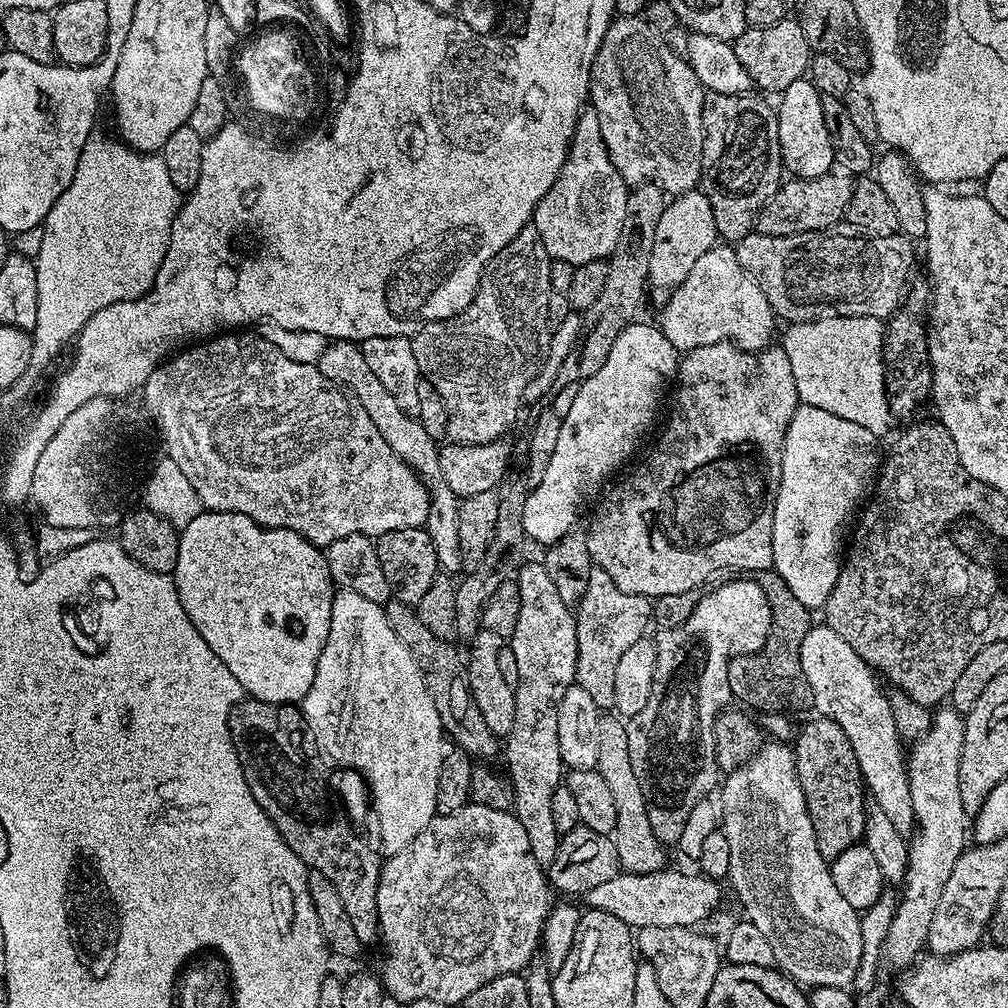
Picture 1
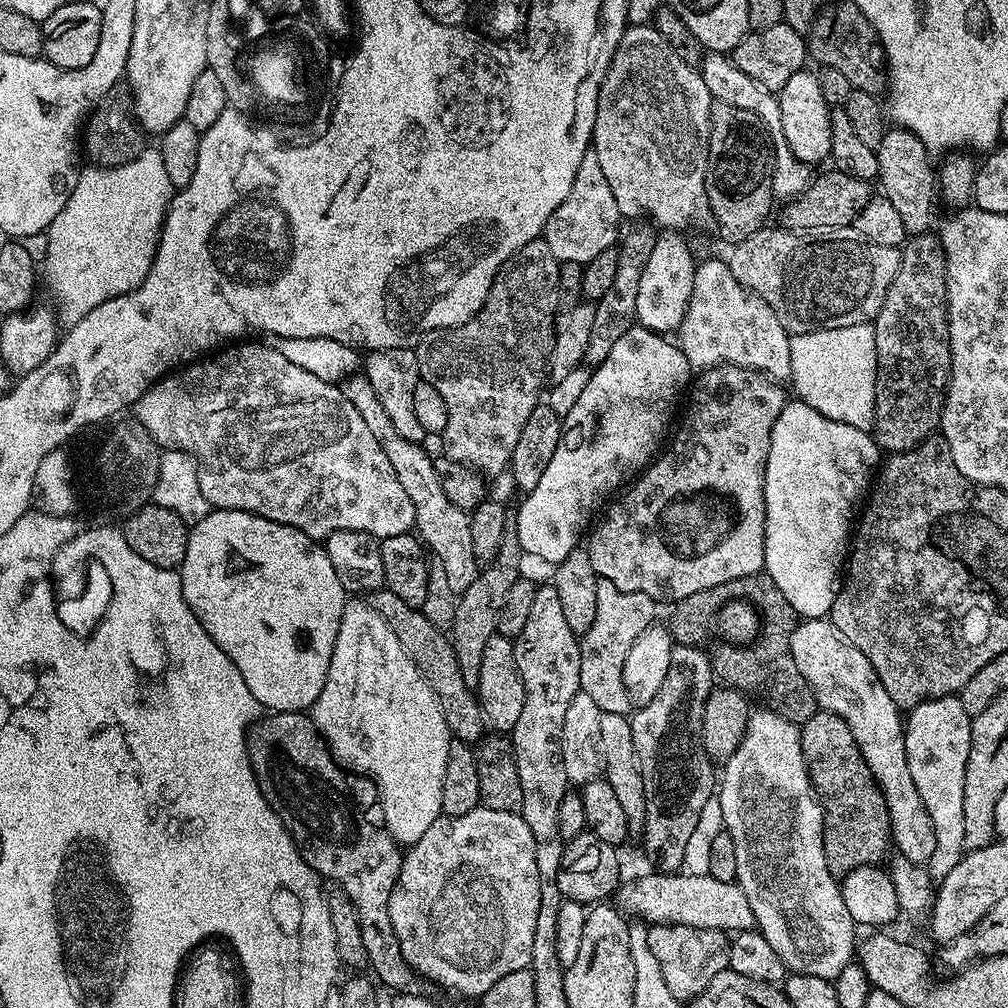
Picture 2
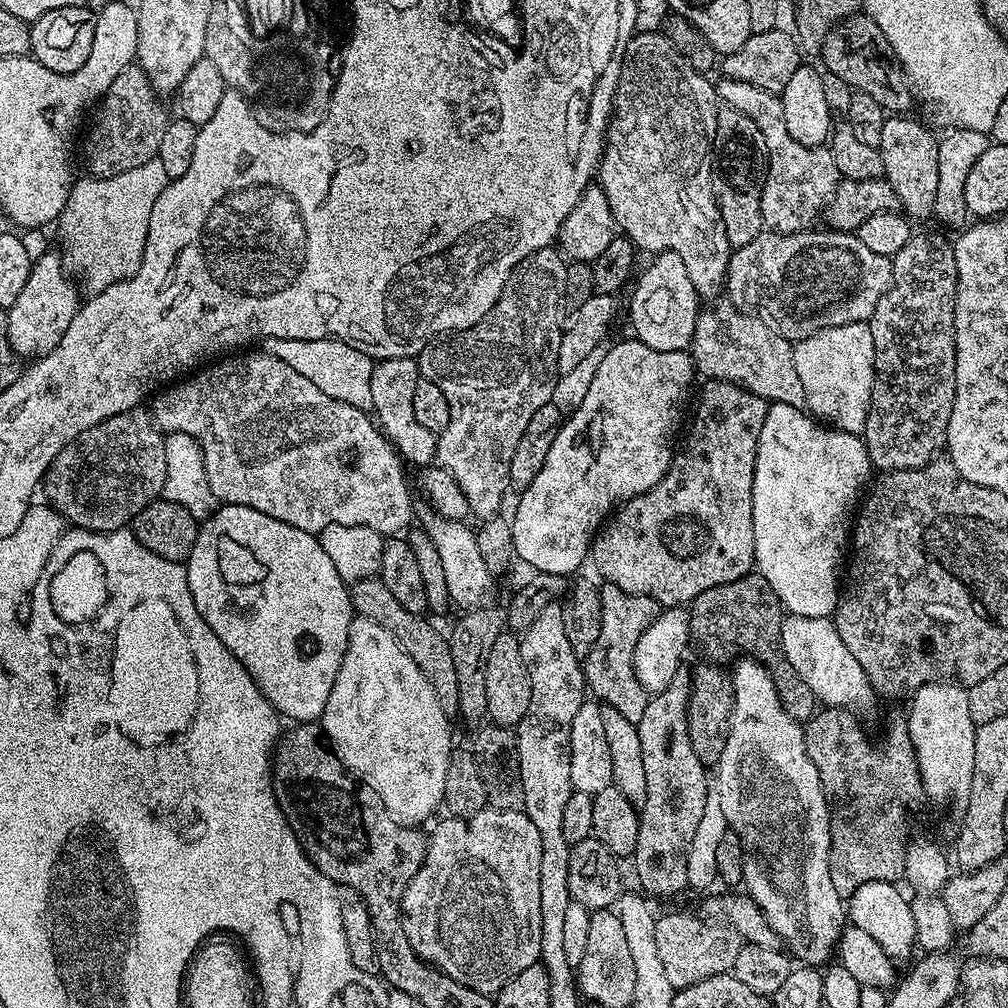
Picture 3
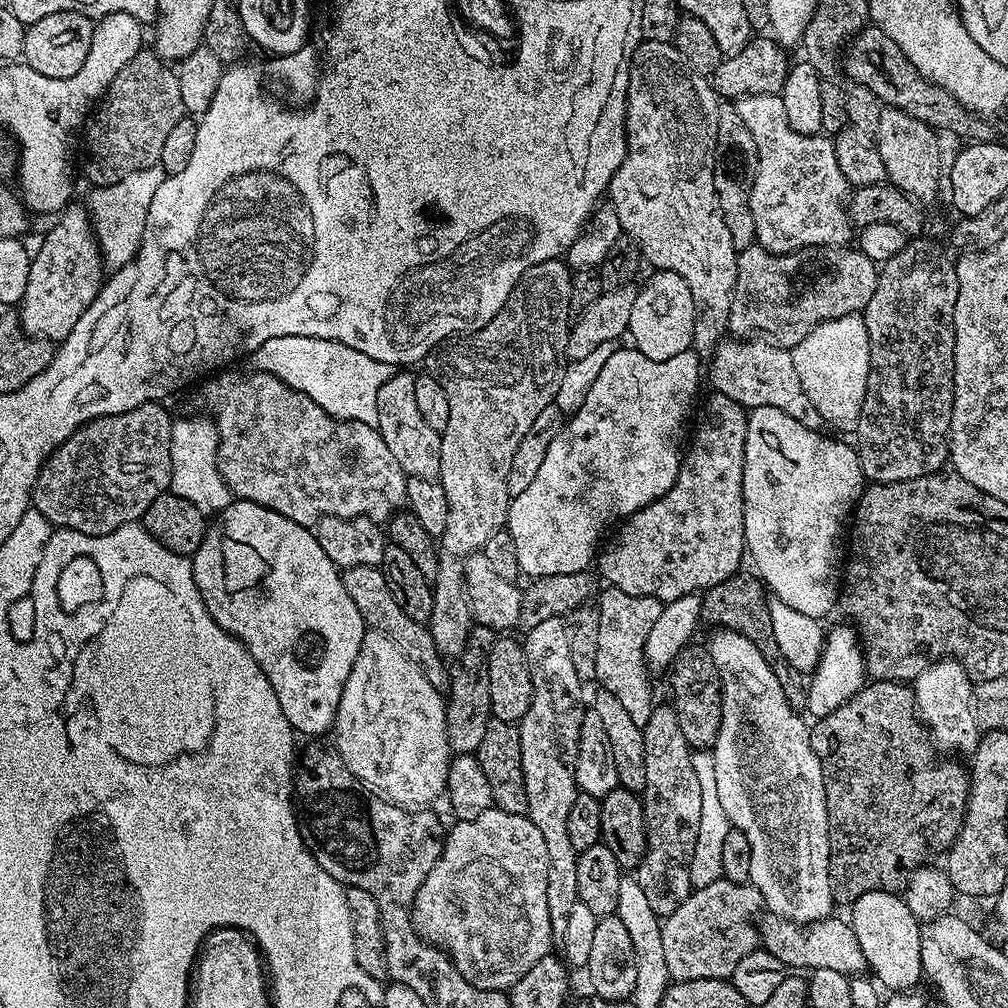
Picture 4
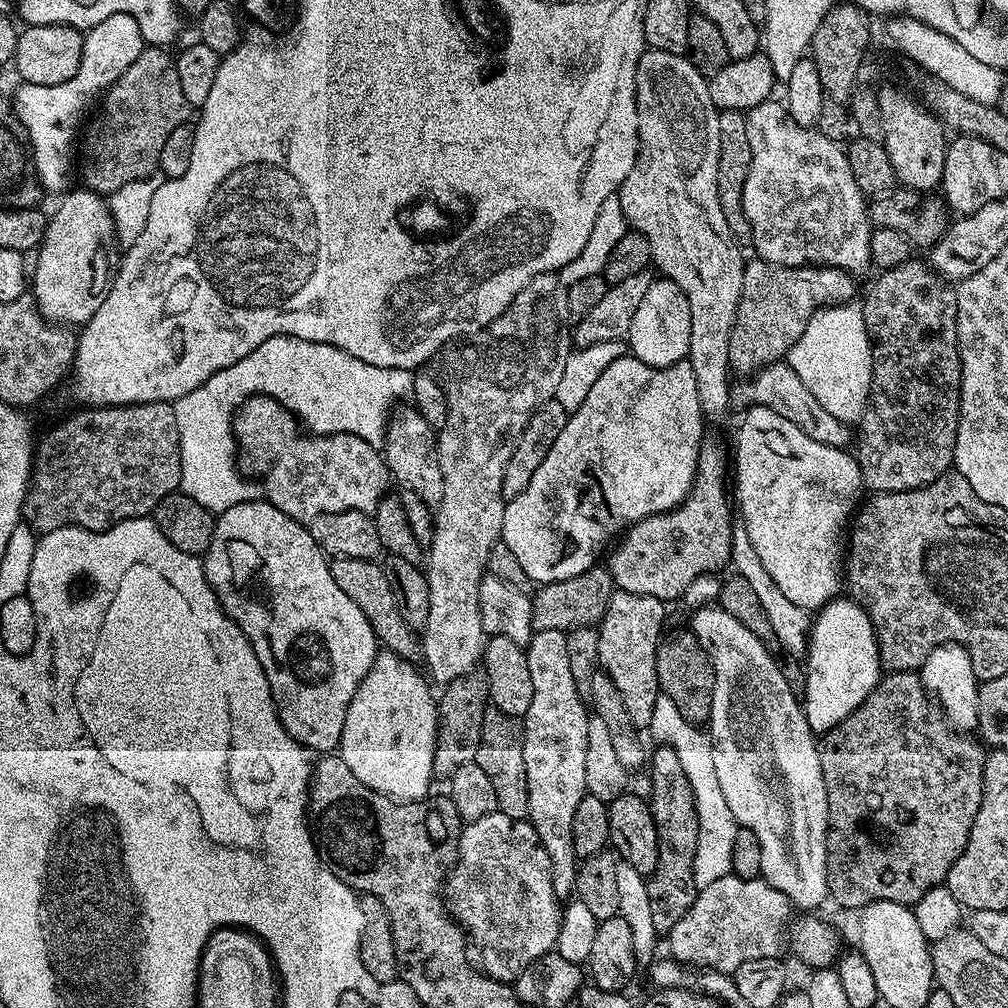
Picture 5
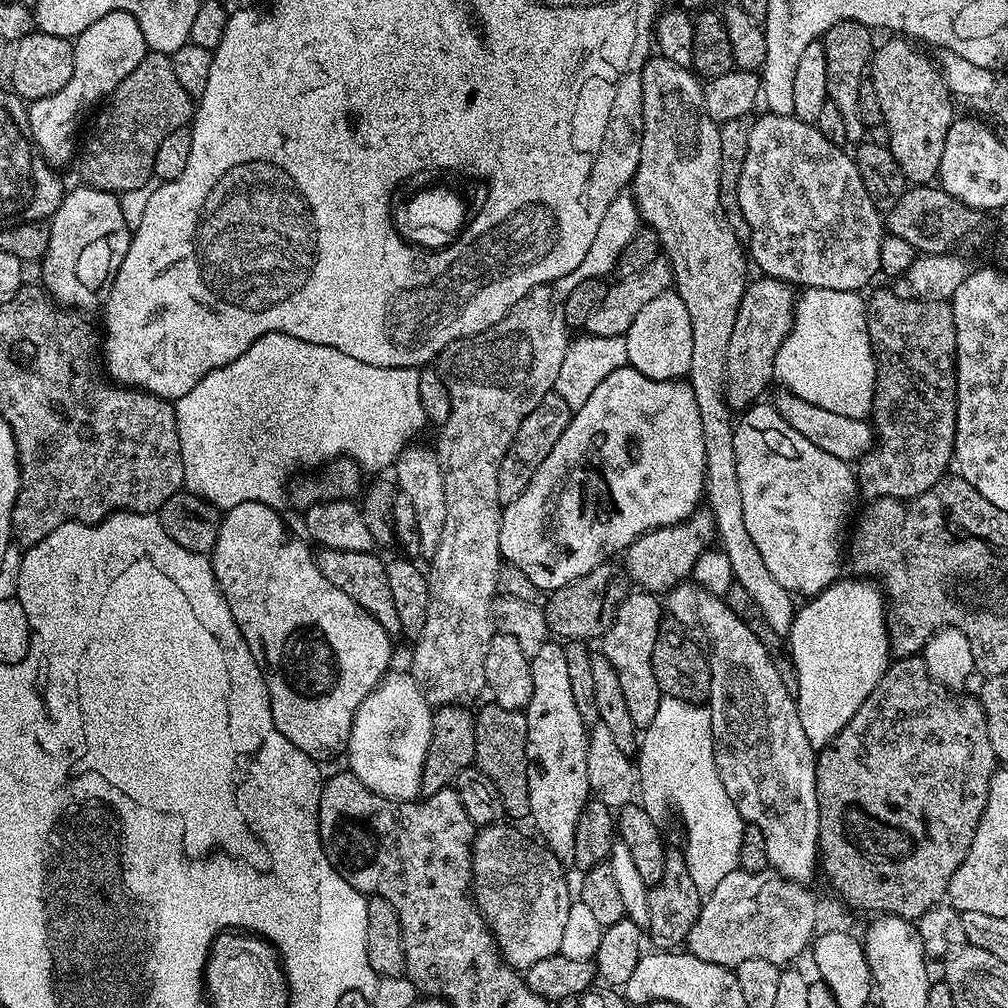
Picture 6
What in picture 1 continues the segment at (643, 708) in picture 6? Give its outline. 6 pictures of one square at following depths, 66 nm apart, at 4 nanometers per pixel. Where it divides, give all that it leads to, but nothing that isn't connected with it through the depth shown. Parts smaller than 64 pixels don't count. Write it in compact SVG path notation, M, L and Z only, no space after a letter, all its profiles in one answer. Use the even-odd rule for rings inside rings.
M592 567L586 582L586 590L580 603L575 605L577 638L576 683L590 693L601 710L614 705L614 674L618 662L634 642L645 639L648 620L653 619L653 601L646 596L635 596L618 590L614 578L606 570Z

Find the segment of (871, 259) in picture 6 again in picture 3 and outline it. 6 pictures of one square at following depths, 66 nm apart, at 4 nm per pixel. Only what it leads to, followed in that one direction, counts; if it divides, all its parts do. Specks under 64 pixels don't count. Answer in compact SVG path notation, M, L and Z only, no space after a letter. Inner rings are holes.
M727 78L721 79L721 84L715 85L717 97L727 107L746 114L762 130L762 138L766 142L766 154L768 155L768 173L762 186L762 218L765 229L769 232L806 232L813 227L812 224L823 213L825 204L834 194L837 184L842 177L838 166L834 166L834 158L827 147L807 148L802 142L794 142L790 138L790 130L786 130L786 118L782 114L782 102L775 92L767 92L758 86L750 86L750 82L738 82Z

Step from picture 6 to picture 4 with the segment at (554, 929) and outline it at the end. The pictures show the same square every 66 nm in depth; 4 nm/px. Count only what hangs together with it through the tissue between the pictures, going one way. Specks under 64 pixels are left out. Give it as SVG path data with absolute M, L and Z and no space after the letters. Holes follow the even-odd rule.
M495 806L488 808L486 814L478 814L478 818L456 820L453 825L453 828L449 827L447 829L443 854L438 858L438 862L434 862L434 870L430 870L430 874L426 874L426 882L422 882L422 886L414 898L412 921L416 927L416 933L420 935L421 940L428 941L435 948L443 948L448 953L448 958L454 962L458 974L462 974L462 978L466 978L466 982L470 982L475 988L494 990L495 992L511 990L514 982L518 982L518 978L522 978L522 974L526 974L526 970L530 970L530 966L534 962L538 962L542 955L542 949L540 949L540 924L542 928L542 845L538 834L538 826L534 826L534 822L528 819L527 816L506 814L501 808Z

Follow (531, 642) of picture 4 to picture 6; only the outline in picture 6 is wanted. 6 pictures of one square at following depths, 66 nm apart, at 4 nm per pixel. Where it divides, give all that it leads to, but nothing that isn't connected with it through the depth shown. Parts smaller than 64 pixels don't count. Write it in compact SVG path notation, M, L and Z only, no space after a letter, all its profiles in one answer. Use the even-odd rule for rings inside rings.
M549 642L530 657L530 678L534 682L534 694L524 712L526 718L526 758L528 759L528 781L530 782L530 820L536 823L540 831L539 839L547 851L558 858L565 866L574 865L574 833L578 827L578 817L582 806L590 799L588 775L586 774L586 754L588 753L589 725L585 724L582 714L578 714L578 705L574 703L574 694L570 687L570 677L566 667L564 644Z

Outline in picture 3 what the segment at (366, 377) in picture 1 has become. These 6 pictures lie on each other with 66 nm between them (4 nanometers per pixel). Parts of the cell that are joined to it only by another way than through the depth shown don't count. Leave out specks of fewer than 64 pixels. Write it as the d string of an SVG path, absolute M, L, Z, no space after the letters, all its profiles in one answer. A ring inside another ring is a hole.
M424 506L421 512L419 509L418 524L426 534L430 534L434 546L438 546L438 558L442 558L442 571L446 574L449 601L455 607L457 604L460 610L481 607L485 603L484 596L492 592L494 573L486 570L486 562L482 562L475 531L471 527L468 529L464 520L448 520L428 506Z

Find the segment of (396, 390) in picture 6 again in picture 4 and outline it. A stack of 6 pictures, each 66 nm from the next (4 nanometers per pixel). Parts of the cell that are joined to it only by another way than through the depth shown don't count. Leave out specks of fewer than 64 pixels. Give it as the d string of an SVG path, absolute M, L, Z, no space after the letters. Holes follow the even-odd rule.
M287 336L286 338L270 338L270 342L262 342L256 352L251 353L251 367L257 372L269 372L277 376L286 386L306 394L326 414L336 420L357 420L363 424L375 425L376 407L378 406L378 390L382 382L391 378L394 368L386 362L378 362L366 354L361 354L350 346L342 346L342 342L334 342L326 338L306 338L305 336ZM184 416L172 421L172 487L171 492L186 502L194 502L205 514L219 514L232 503L232 491L226 486L218 470L218 434L216 421L204 416Z

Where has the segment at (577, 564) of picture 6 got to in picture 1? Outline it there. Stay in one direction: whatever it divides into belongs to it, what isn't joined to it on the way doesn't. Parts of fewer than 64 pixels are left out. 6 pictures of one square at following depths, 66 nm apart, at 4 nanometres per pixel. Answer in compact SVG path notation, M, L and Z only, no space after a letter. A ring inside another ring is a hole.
M640 323L626 326L610 346L598 374L580 381L574 402L560 421L554 454L550 454L542 478L526 498L522 522L529 541L551 546L573 531L584 496L603 480L611 481L617 475L615 472L631 458L636 443L651 426L660 408L664 383L669 383L678 371L678 353L655 323Z

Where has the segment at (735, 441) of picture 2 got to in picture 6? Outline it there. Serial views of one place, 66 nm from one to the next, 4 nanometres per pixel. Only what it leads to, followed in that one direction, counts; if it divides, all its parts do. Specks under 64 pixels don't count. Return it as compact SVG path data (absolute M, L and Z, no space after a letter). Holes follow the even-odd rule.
M697 510L681 524L651 528L646 534L639 536L623 553L622 567L637 589L653 594L667 594L677 584L691 577L694 562L698 562L698 558L702 558L702 554L716 543L716 522L712 513Z

